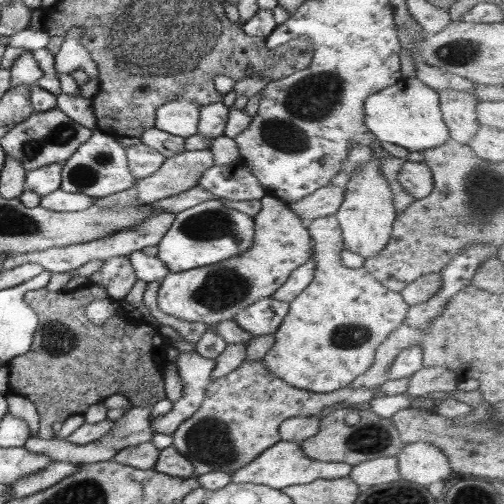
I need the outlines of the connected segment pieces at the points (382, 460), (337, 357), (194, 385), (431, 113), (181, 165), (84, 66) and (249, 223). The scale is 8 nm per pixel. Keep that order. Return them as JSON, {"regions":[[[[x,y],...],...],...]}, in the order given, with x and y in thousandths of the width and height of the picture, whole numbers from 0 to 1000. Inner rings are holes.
{"regions":[[[[784,905],[754,907],[708,921],[698,927],[692,946],[718,966],[770,960],[796,950]]],[[[665,425],[625,433],[609,440],[607,450],[621,486],[623,552],[575,601],[573,619],[546,661],[548,679],[522,714],[536,740],[575,766],[625,780],[653,780],[690,768],[734,732],[750,687],[806,635],[812,603],[802,599],[794,581],[770,575],[726,534],[696,534],[679,524],[677,500],[685,494],[685,480]]],[[[353,700],[339,716],[353,732],[361,756],[361,786],[343,798],[341,812],[300,835],[300,861],[341,863],[365,831],[377,829],[397,808],[407,788],[409,768],[425,754],[429,714],[405,710],[397,702]]],[[[796,155],[778,171],[736,187],[722,202],[722,242],[754,282],[776,282],[812,300],[865,294],[895,274],[873,216],[873,187],[823,155]]],[[[409,298],[365,300],[361,306],[347,306],[337,313],[327,313],[321,329],[294,353],[274,353],[266,369],[254,377],[242,377],[206,393],[192,393],[187,407],[210,413],[224,409],[248,411],[254,407],[298,407],[302,401],[333,393],[335,389],[357,385],[367,377],[377,377],[391,367],[401,353],[403,341],[417,331],[425,331],[423,306]]],[[[139,58],[129,67],[129,81],[115,107],[109,107],[109,137],[117,147],[139,147],[163,137],[177,155],[194,155],[194,133],[161,85],[163,69],[163,58]]],[[[411,397],[347,423],[341,448],[312,484],[312,510],[333,530],[335,540],[423,526],[484,504],[502,486],[504,458],[506,440],[494,425],[472,421],[435,397]]]]}

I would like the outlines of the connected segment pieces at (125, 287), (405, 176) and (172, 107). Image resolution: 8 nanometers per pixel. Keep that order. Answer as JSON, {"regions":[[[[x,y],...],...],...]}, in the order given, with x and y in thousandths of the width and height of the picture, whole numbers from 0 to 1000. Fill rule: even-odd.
{"regions":[[[[248,504],[206,516],[202,530],[175,556],[181,563],[204,567],[218,593],[244,597],[272,552]]],[[[806,317],[792,337],[788,359],[823,397],[847,391],[861,377],[855,337],[837,321]]],[[[353,196],[317,210],[308,226],[308,252],[349,270],[391,264],[397,212],[377,196]]]]}

